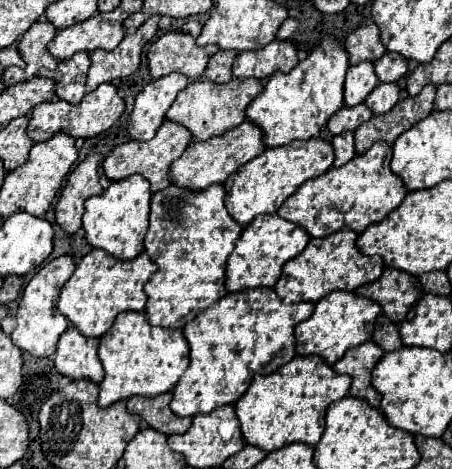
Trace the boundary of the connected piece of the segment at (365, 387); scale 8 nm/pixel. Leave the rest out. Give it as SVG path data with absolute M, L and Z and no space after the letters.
M366 341L358 347L346 351L346 355L332 367L336 373L340 373L340 375L344 373L344 375L352 377L348 395L368 401L370 407L374 407L374 409L380 407L382 397L378 397L378 391L374 391L374 387L370 383L370 375L382 355L384 355L384 351L378 345L374 345L374 341Z

